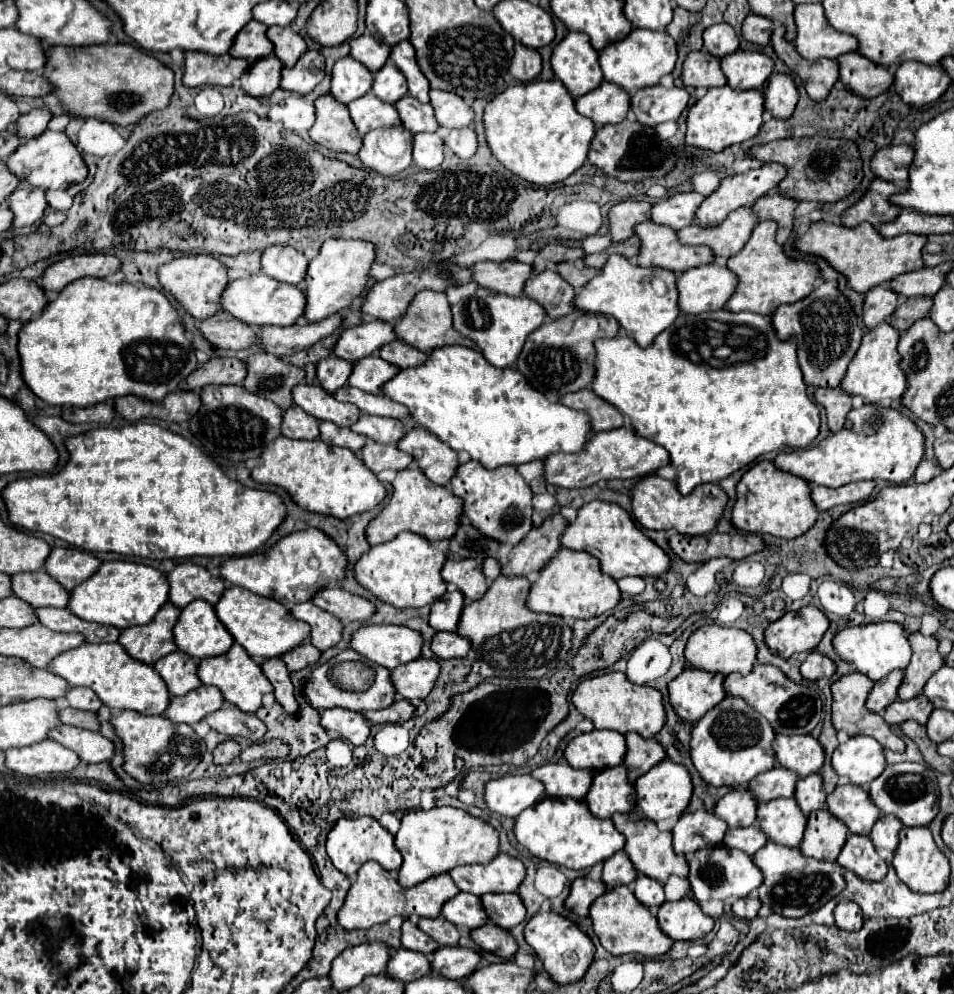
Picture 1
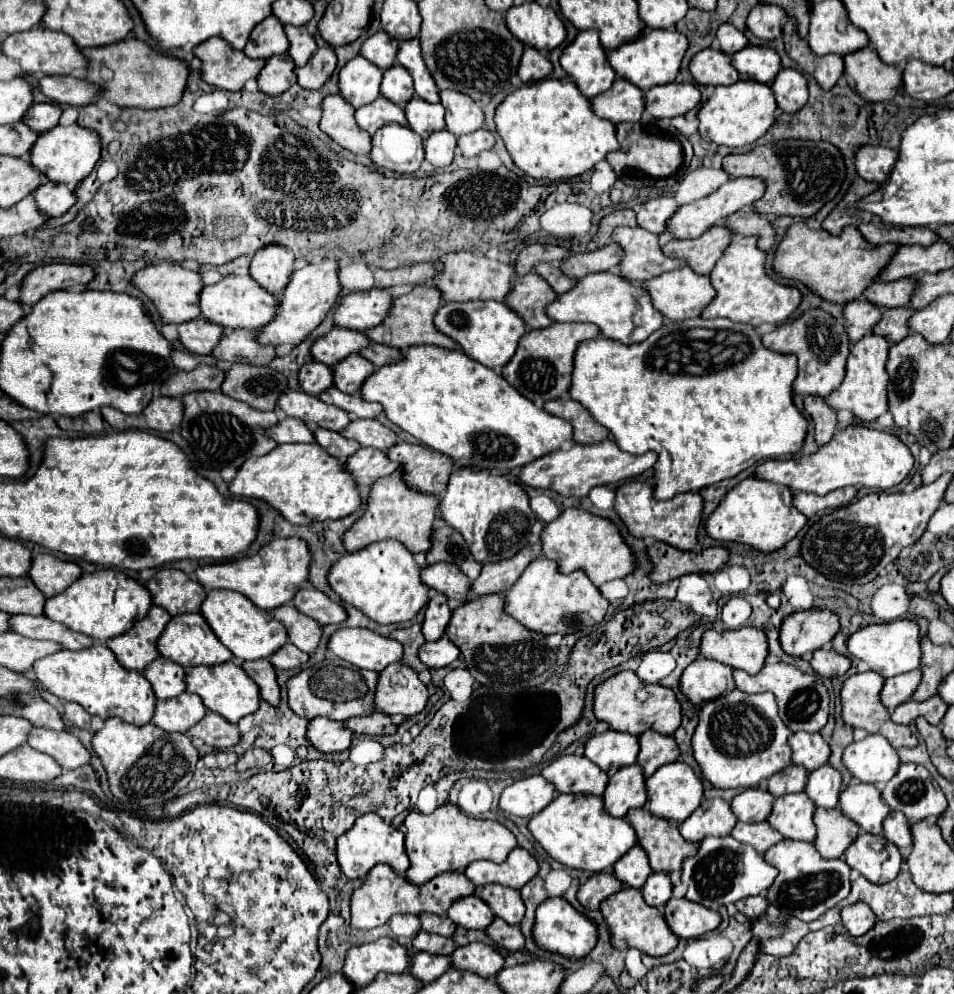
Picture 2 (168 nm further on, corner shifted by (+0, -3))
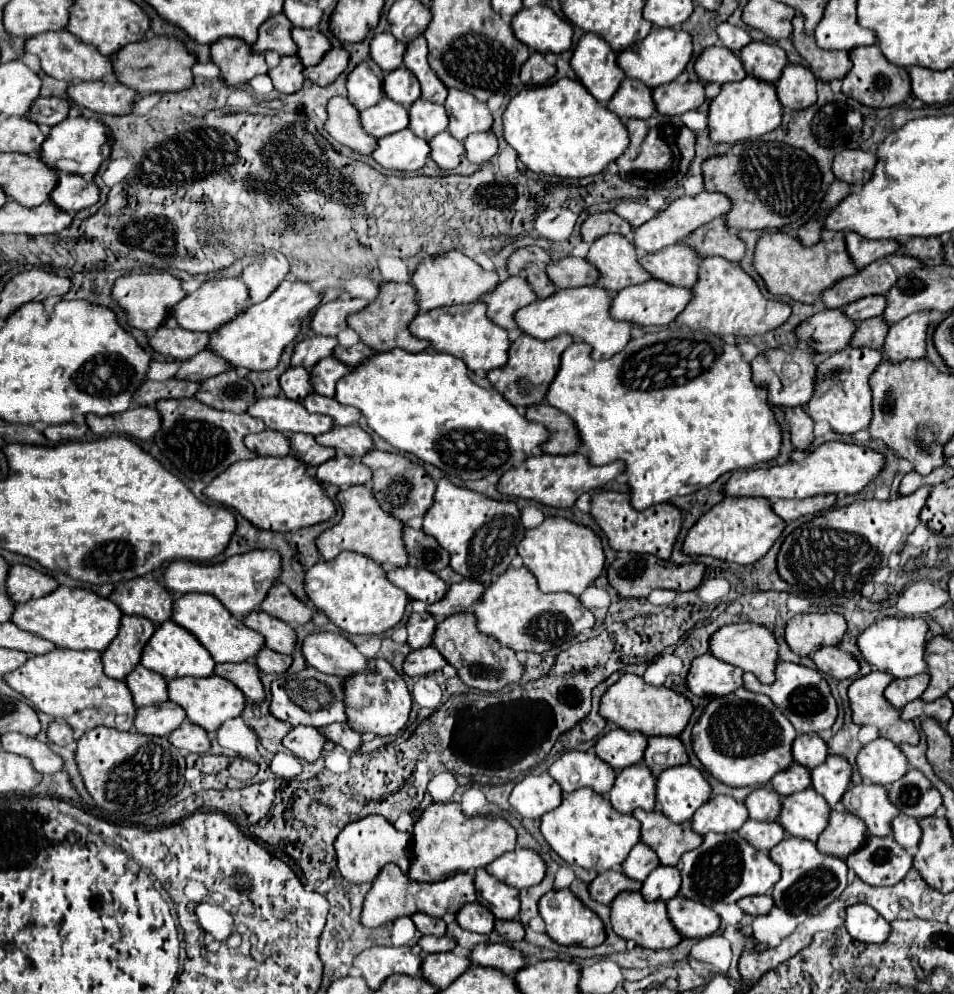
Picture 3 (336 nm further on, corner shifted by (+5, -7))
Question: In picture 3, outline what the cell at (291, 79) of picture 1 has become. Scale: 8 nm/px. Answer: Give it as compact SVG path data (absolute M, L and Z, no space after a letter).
M332 48L316 66L304 68L304 76L310 84L328 86L344 72L346 64L348 64L348 52L344 48Z

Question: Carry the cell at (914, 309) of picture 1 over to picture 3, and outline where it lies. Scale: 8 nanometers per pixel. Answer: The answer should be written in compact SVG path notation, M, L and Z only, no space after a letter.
M882 316L874 318L874 320L864 320L858 324L858 330L856 330L850 346L860 346L860 348L868 346L868 348L880 350L888 330L890 330L890 326L882 320Z

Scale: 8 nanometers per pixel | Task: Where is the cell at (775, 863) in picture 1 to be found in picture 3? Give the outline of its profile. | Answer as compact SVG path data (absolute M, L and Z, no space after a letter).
M788 836L778 846L770 850L770 858L780 866L782 878L772 888L772 900L774 906L800 916L800 914L812 914L814 910L824 910L830 902L834 902L842 890L846 888L846 874L848 866L844 860L834 856L824 856L816 850L816 844Z

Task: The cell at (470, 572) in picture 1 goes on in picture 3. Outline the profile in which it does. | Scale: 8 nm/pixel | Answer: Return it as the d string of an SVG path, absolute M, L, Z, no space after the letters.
M392 568L388 570L388 580L404 588L412 600L424 600L426 604L442 600L448 590L448 584L438 574L418 568Z

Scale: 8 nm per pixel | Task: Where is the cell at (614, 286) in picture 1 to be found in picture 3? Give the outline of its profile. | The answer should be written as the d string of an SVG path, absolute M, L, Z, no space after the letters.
M598 284L558 290L544 300L536 300L516 312L516 322L524 334L530 334L538 340L550 340L560 334L578 336L592 346L594 360L618 354L632 338L632 324L622 324L622 320L610 320L610 292L606 292L606 288Z

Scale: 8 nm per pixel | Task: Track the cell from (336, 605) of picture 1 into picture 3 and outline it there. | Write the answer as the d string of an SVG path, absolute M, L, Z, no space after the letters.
M276 584L270 594L266 596L266 600L262 602L260 606L264 612L270 612L272 616L292 624L292 626L302 626L302 624L308 624L314 620L316 614L322 614L318 612L318 608L302 602L300 598L296 598L288 586L284 584Z

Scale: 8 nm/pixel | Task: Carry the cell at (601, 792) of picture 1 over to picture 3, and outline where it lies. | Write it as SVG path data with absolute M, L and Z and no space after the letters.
M628 766L616 774L614 786L608 794L610 804L620 814L630 814L634 808L654 810L654 784L656 778L650 774L646 766Z

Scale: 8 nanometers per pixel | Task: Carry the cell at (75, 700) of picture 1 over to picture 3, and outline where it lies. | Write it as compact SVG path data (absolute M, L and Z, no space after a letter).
M54 720L54 722L48 726L48 738L50 738L54 744L68 746L68 744L74 742L74 730L72 730L70 724L66 724L64 720Z

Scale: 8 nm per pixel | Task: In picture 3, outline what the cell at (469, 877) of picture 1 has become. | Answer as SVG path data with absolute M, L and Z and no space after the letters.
M516 848L512 852L502 854L502 858L490 862L486 866L486 872L520 890L540 884L546 874L546 866L544 860L534 850Z

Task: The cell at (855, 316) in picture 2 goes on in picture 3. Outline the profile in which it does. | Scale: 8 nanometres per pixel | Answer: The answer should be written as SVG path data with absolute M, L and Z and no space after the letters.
M822 310L810 320L798 326L802 342L812 346L816 352L838 352L844 350L856 332L854 320L846 320L842 310Z

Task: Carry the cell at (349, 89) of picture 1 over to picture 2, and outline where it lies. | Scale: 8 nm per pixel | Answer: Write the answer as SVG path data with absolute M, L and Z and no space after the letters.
M363 56L349 60L339 72L341 96L355 108L371 104L379 98L383 70Z

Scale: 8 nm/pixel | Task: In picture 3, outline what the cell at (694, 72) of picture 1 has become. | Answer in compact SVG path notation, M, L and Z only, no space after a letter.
M722 44L706 48L694 62L694 72L702 82L738 82L746 76L738 56L726 50Z

